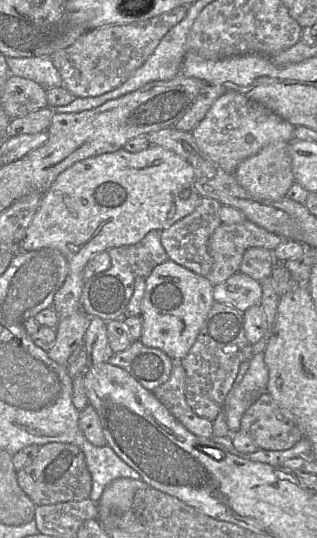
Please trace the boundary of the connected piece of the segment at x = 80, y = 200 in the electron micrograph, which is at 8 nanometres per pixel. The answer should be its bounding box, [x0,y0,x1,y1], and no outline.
[21,145,202,319]

